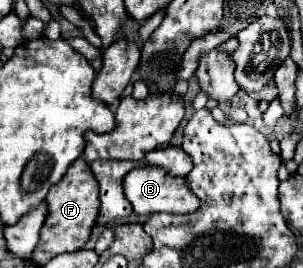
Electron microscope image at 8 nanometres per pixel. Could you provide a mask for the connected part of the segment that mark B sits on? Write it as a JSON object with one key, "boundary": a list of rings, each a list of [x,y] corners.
{"boundary":[[[151,165],[131,169],[123,179],[123,191],[125,191],[125,197],[129,199],[135,215],[139,215],[139,217],[149,217],[159,211],[189,215],[189,213],[195,213],[199,207],[197,197],[187,189],[183,177],[171,177],[163,169],[157,169]]]}

